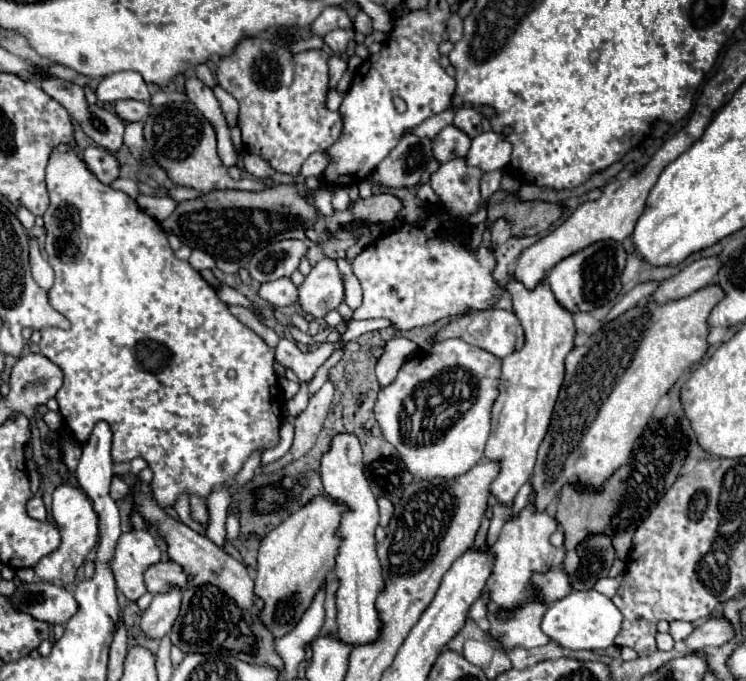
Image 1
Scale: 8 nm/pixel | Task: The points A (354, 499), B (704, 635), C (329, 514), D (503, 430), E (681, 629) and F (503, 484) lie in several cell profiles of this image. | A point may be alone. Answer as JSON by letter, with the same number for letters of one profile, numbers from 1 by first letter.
{"A":1,"B":2,"C":3,"D":4,"E":5,"F":4}

